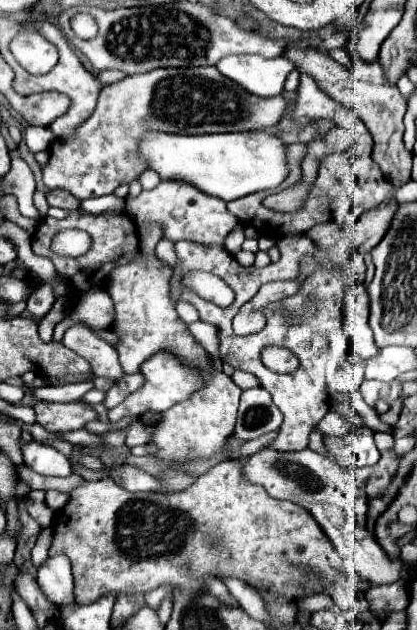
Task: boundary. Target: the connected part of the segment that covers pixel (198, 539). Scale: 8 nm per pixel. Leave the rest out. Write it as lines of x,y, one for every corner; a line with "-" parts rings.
222,460
204,474
188,492
158,494
158,492
128,492
112,478
84,482
72,492
72,500
56,514
52,524
54,540
50,556
66,554
72,562
76,580
76,602
92,604
106,594
150,592
170,584
168,598
174,590
204,592
206,584
198,574
230,576
246,584
266,586
286,600
298,600
310,594
328,594
336,604
342,604
344,566
324,530
302,506
272,498
264,486
250,484
242,476
242,464

